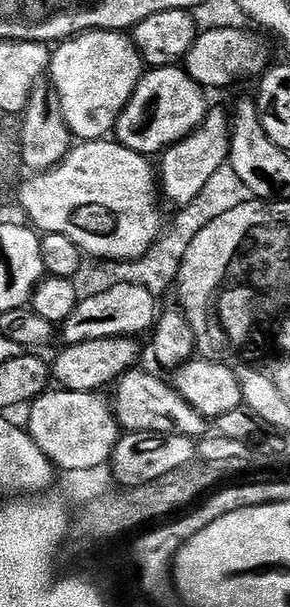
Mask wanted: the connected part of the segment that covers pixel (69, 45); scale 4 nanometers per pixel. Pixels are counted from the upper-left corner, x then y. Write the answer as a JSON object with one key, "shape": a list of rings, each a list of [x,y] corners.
{"shape":[[[94,29],[59,42],[50,53],[50,78],[56,88],[55,100],[60,102],[60,113],[68,124],[73,138],[85,141],[99,141],[115,130],[124,108],[131,101],[134,91],[140,88],[140,78],[146,72],[145,58],[136,47],[135,40],[127,32],[110,29]]]}

